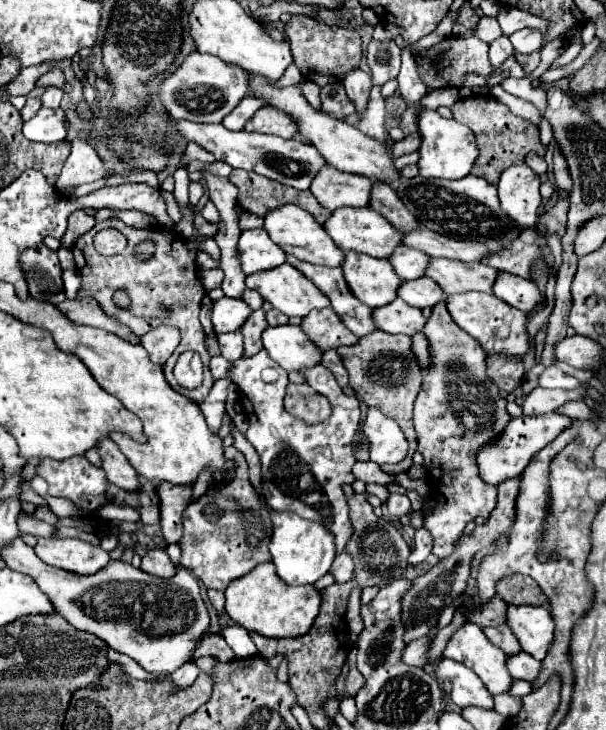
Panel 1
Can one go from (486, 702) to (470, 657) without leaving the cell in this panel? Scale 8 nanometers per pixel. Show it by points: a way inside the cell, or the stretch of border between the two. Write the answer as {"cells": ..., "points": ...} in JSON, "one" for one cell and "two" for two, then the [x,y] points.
{"cells":"two","points":[[444,657],[463,663],[465,667],[475,672],[479,679],[483,681],[485,687],[487,687],[488,692],[494,696]]}

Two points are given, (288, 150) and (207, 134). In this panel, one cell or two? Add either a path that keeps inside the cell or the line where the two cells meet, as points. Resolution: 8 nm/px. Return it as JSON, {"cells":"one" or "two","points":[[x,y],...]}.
{"cells":"one","points":[[248,140]]}

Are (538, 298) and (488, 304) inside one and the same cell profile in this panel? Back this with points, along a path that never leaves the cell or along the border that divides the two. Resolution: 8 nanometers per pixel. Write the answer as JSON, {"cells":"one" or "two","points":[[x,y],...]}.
{"cells":"two","points":[[493,294],[495,294],[495,297],[506,301],[509,305],[520,309],[529,317]]}

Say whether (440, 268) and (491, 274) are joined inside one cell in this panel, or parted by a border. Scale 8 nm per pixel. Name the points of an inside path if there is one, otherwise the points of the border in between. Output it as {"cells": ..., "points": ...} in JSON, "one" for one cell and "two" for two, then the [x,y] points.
{"cells":"one","points":[[466,275]]}

